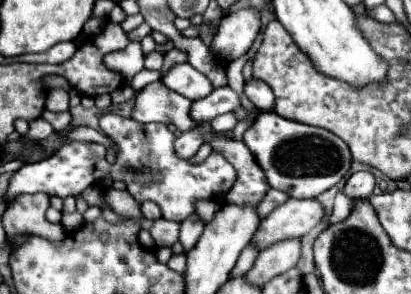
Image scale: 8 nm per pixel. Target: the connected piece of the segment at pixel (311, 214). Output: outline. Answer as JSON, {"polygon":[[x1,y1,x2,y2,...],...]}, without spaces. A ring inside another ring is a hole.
{"polygon":[[288,199,284,205,276,207,258,227,252,241,258,249,272,245,274,241,304,237,310,233,324,217,324,207,318,199]]}

